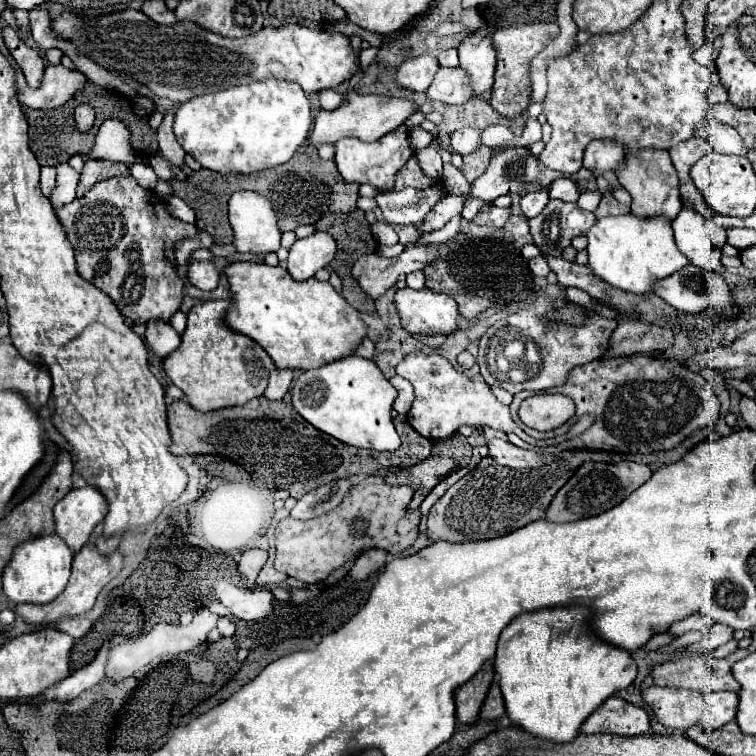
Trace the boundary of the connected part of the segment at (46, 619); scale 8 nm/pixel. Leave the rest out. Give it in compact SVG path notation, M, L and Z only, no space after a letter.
M85 545L73 559L73 571L71 571L71 579L69 579L65 591L55 601L45 603L45 605L31 605L31 603L19 605L19 607L15 607L15 615L19 615L29 625L41 625L41 623L51 625L51 623L57 623L59 619L65 619L65 617L83 615L83 613L91 611L99 591L121 571L121 567L123 567L123 557L119 551L115 551L109 557L103 557L97 553L95 545Z

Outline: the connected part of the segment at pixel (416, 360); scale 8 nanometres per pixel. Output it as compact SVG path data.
M413 351L413 353L405 355L405 359L397 365L397 375L405 377L415 389L415 401L407 413L407 419L411 423L411 427L425 439L431 439L431 441L447 439L453 433L457 433L459 427L469 425L469 427L493 427L495 431L515 433L529 445L539 447L549 445L547 440L533 439L523 429L519 429L509 417L509 407L495 399L495 395L491 393L487 383L471 381L467 375L457 371L441 355L435 355L435 353L423 355L421 351Z

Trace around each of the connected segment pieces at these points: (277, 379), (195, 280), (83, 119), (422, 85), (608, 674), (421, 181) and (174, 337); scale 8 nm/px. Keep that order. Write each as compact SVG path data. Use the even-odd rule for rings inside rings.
M277 369L269 375L269 385L265 389L265 397L267 399L283 399L283 395L289 391L293 381L293 371L283 371Z
M193 261L189 265L187 279L191 285L203 291L213 291L219 285L219 271L213 261Z
M77 107L75 117L77 117L77 121L79 121L79 123L77 123L79 129L81 129L81 131L89 131L89 129L93 127L93 121L95 121L95 111L91 109L91 113L81 113L79 107Z
M427 51L423 55L419 55L419 57L407 59L399 67L399 71L397 71L397 83L401 87L413 89L413 91L425 91L431 85L431 79L437 73L437 69L439 69L437 55L433 55L431 51Z
M543 609L523 613L501 633L495 655L507 717L533 737L569 743L583 721L611 695L629 687L637 665L627 651L607 647L587 627L583 609Z
M411 157L411 159L407 161L407 165L395 175L395 191L403 189L403 187L407 187L407 185L417 187L417 189L425 189L425 187L431 187L431 185L435 185L435 183L437 183L437 181L433 181L433 179L429 179L429 177L423 175L423 171L419 169L415 157Z
M147 323L145 339L149 349L161 359L171 355L181 343L181 337L175 333L175 329L169 323Z

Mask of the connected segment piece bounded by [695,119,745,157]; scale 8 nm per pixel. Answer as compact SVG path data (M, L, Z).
M711 119L707 125L699 127L695 136L707 140L717 153L745 157L745 145L739 133L731 125L725 125L717 119Z

